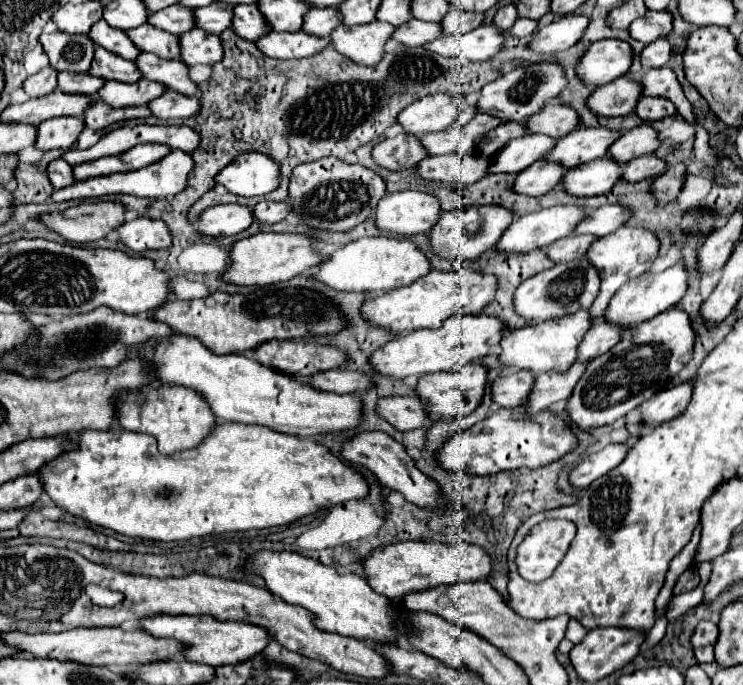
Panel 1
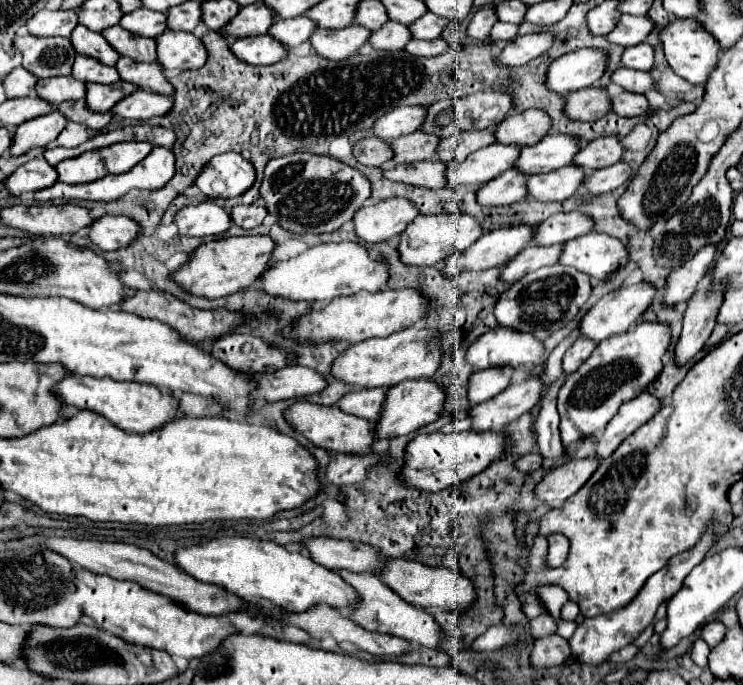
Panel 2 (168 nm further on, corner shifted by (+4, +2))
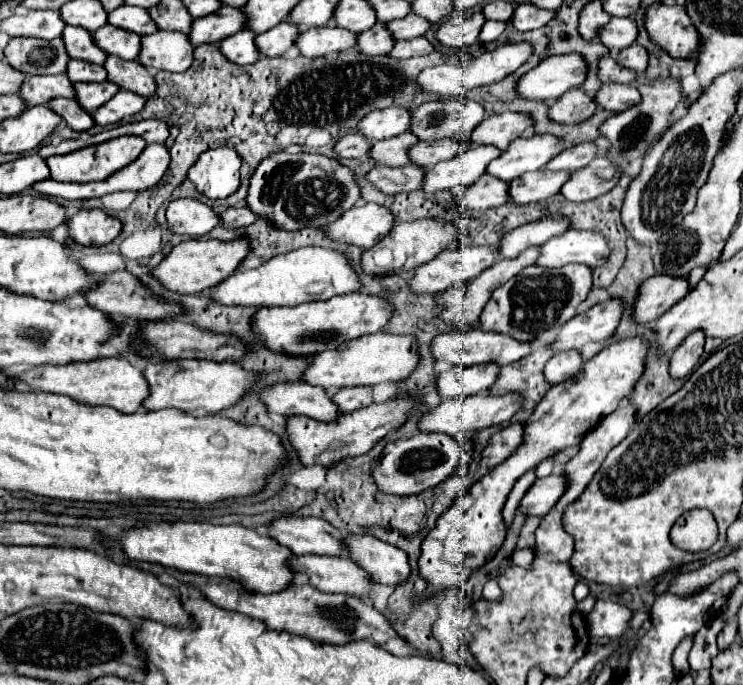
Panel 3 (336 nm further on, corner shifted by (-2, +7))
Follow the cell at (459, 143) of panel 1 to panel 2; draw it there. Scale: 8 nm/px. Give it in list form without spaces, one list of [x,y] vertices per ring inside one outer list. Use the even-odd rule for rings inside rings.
[[[421,130],[401,136],[401,138],[395,138],[395,140],[391,140],[391,148],[395,152],[393,162],[395,164],[409,164],[409,162],[417,162],[417,160],[433,160],[439,140],[443,140],[443,138],[431,136]]]

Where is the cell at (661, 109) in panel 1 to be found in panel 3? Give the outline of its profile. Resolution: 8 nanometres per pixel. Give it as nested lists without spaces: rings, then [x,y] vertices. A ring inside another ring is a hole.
[[[635,83],[631,85],[601,85],[601,89],[595,93],[595,103],[601,105],[607,111],[619,113],[625,111],[641,101],[639,89]]]

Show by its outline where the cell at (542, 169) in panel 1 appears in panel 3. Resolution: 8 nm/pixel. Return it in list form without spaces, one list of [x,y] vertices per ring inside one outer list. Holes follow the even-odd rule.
[[[493,175],[479,177],[471,187],[455,193],[455,199],[461,207],[469,211],[485,211],[491,207],[499,207],[507,203],[507,189],[509,185],[501,179],[493,179]]]

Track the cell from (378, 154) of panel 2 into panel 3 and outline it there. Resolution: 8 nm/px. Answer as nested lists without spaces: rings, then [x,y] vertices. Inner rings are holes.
[[[353,133],[353,135],[345,135],[345,137],[337,139],[337,143],[333,145],[333,151],[343,159],[363,159],[363,157],[367,157],[369,147],[371,145],[363,135]]]

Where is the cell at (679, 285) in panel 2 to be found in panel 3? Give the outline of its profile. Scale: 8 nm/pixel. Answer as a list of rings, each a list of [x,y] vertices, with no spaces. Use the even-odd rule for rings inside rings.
[[[653,275],[641,283],[637,303],[633,305],[633,323],[645,325],[661,317],[687,293],[687,279],[675,279],[667,275]]]

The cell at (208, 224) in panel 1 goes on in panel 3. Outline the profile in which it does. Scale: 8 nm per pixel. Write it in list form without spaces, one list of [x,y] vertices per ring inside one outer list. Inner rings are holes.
[[[175,199],[167,207],[167,223],[173,233],[197,239],[219,225],[213,209],[195,199]]]

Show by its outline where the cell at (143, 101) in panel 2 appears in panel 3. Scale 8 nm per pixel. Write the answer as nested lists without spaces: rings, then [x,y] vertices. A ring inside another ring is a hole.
[[[119,91],[117,95],[113,95],[113,99],[109,99],[103,107],[99,107],[93,113],[95,125],[115,125],[121,123],[127,117],[137,115],[145,105],[145,97],[133,95],[129,91]]]

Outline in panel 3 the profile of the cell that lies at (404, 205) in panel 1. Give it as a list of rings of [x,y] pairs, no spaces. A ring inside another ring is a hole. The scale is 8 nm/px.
[[[377,203],[355,205],[345,211],[341,219],[327,223],[323,231],[329,239],[337,243],[355,245],[361,249],[371,249],[379,239],[383,239],[393,227],[393,215],[389,209]]]

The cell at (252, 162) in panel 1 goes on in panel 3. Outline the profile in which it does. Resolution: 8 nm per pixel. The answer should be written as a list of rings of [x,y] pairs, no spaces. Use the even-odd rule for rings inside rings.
[[[219,147],[205,151],[189,169],[195,189],[207,199],[225,199],[239,187],[241,157],[235,149]]]

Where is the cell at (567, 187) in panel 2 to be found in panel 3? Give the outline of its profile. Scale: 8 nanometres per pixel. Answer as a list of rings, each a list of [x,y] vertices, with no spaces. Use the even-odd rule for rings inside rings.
[[[541,169],[541,171],[525,173],[525,175],[511,181],[509,199],[511,199],[511,203],[517,203],[517,205],[547,201],[551,195],[559,193],[561,185],[567,179],[569,179],[567,171]]]

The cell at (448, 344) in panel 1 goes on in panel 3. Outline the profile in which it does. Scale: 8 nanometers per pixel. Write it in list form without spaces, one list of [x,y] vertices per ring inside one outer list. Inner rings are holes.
[[[385,331],[351,339],[349,343],[341,343],[341,347],[333,351],[323,351],[321,355],[313,355],[311,363],[301,375],[301,381],[323,389],[377,385],[383,381],[397,383],[409,377],[409,373],[413,373],[413,367],[417,367],[417,345],[413,341],[415,341],[413,335],[393,335]]]

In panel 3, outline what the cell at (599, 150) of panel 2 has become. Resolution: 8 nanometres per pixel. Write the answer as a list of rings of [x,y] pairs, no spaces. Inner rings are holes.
[[[581,143],[581,145],[575,145],[575,147],[569,147],[565,151],[561,151],[561,155],[557,155],[555,159],[551,159],[545,169],[551,169],[551,171],[577,171],[581,167],[585,167],[593,157],[595,157],[595,145],[593,143]]]

